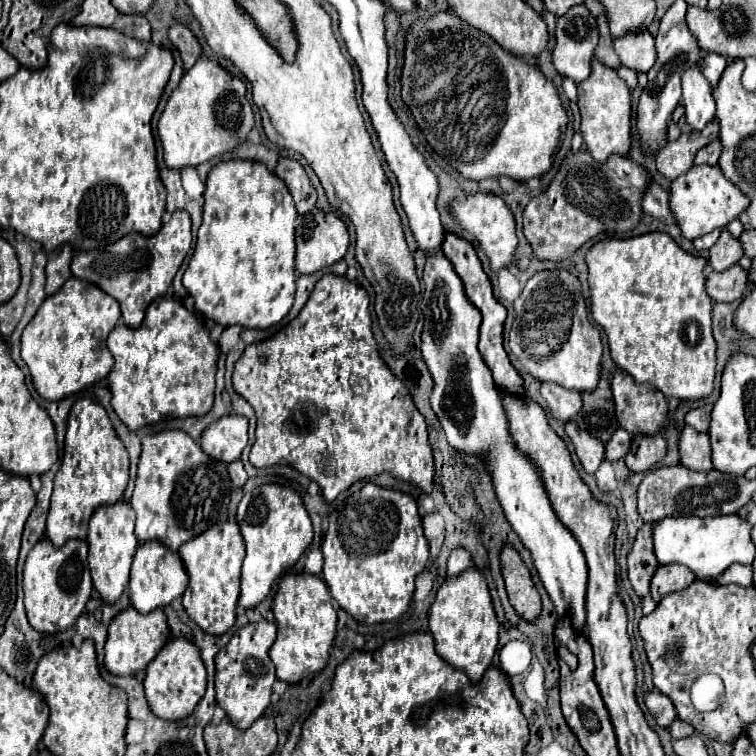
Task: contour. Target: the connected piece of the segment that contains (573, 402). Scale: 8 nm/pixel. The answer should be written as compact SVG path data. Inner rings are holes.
M543 382L539 392L547 400L547 404L557 420L567 422L581 410L581 394L573 388L563 388L557 384Z

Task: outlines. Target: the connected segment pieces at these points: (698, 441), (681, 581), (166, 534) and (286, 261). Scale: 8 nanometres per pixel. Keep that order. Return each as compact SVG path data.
M685 426L681 430L679 438L679 456L681 464L691 468L691 470L711 470L711 446L709 446L709 436L703 432L697 432L691 426Z
M681 564L659 566L651 578L651 596L655 602L659 602L663 596L687 588L693 580L693 572L689 572L689 568Z
M165 430L143 436L143 450L131 506L137 514L135 536L139 542L159 540L171 552L205 532L209 526L227 520L231 480L227 466L207 456L201 446L183 430Z
M227 160L213 166L205 182L203 224L195 252L183 274L183 286L195 300L197 312L221 326L269 328L281 322L295 298L295 206L281 178L255 160Z

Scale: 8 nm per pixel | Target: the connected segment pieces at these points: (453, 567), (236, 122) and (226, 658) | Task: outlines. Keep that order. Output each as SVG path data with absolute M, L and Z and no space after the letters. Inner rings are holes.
M457 548L457 550L453 550L451 556L449 556L447 574L449 574L449 576L457 576L457 574L465 572L465 570L469 568L469 564L471 564L471 554L469 554L467 550L463 550L463 548Z
M199 58L183 74L161 112L157 132L163 146L163 160L171 170L199 166L213 156L233 152L247 140L253 126L255 118L247 100L245 84L221 66L209 66L209 58Z
M269 620L249 622L247 626L239 628L239 632L215 656L217 704L227 712L227 716L239 730L247 730L259 716L263 716L265 708L269 706L271 686L277 680L275 666L269 658L269 648L275 642L275 636L277 628L273 622Z

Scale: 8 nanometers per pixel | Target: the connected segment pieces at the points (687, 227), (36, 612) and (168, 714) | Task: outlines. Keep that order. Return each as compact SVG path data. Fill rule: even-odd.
M693 166L685 174L677 176L671 182L669 190L669 208L677 220L681 234L687 240L695 240L703 234L713 232L715 228L723 228L731 220L735 220L749 206L749 198L729 180L725 180L719 166Z
M41 540L41 544L35 544L25 560L23 590L27 618L35 630L53 634L71 628L77 616L83 612L93 590L87 566L87 542L69 540L61 548L53 548L49 540Z
M171 638L169 644L165 644L165 648L161 650L161 656L157 656L153 664L149 664L143 686L149 708L155 716L163 720L187 718L203 698L207 688L207 670L203 666L199 648L185 638Z

